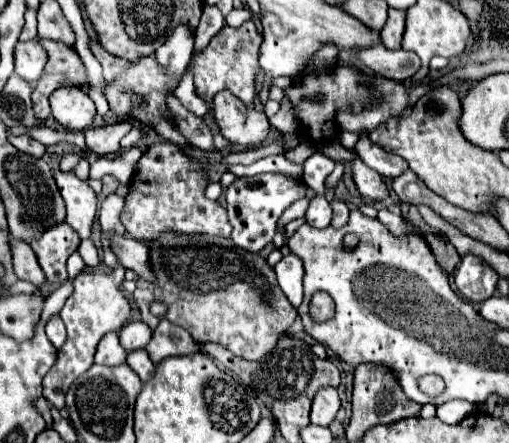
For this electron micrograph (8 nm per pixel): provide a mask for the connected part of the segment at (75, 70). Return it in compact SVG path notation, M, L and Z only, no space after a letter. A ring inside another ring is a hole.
M45 40L45 50L47 50L47 74L67 74L75 86L83 88L87 92L89 80L83 62L79 60L79 54L75 48L63 46L61 42L51 42Z

